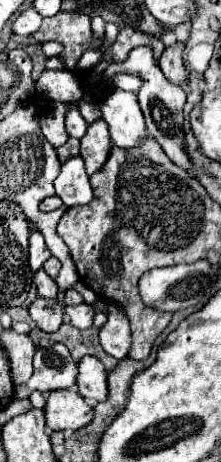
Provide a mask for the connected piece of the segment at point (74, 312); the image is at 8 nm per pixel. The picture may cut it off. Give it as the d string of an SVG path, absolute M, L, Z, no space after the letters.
M82 303L82 305L76 305L76 307L66 307L64 309L68 321L76 327L76 329L90 329L92 327L92 317L94 317L94 311L90 305Z

